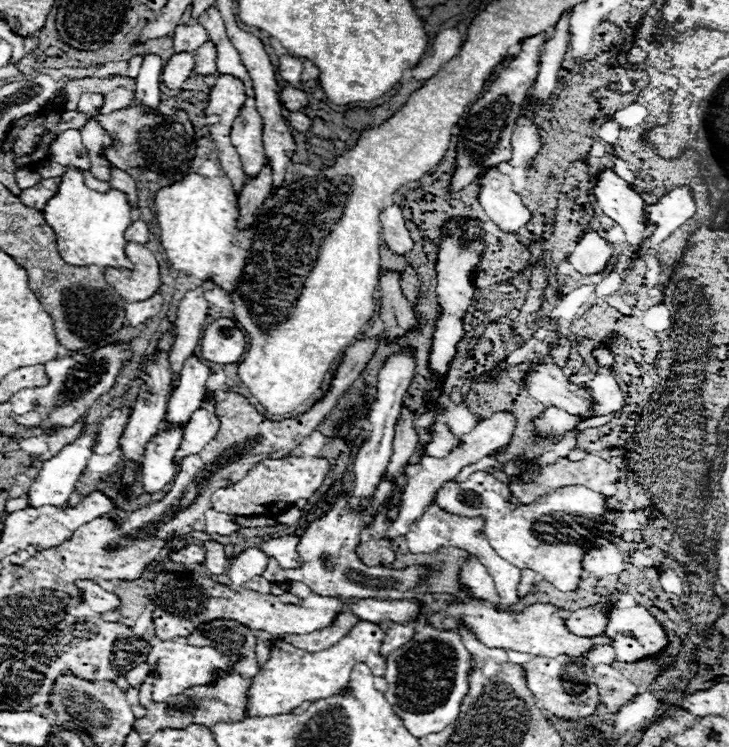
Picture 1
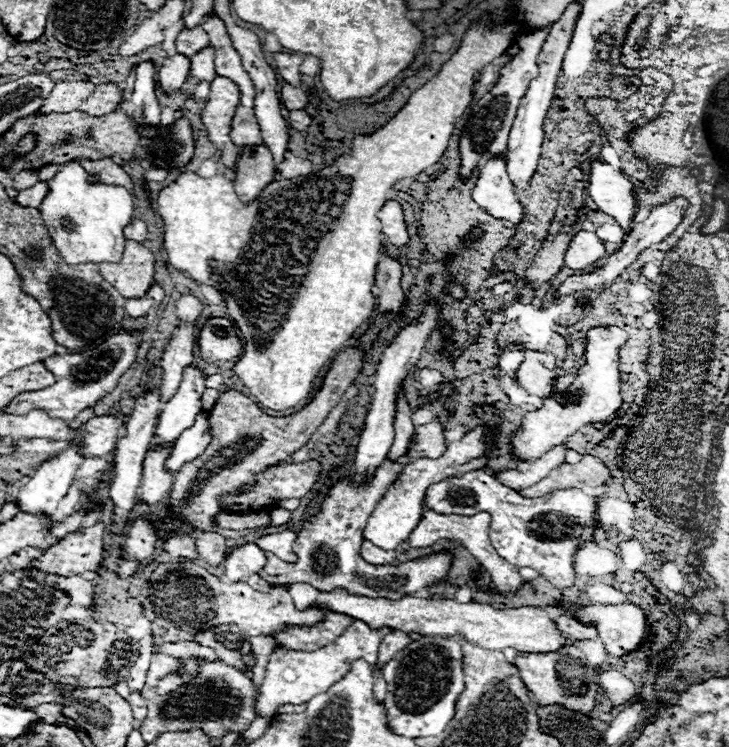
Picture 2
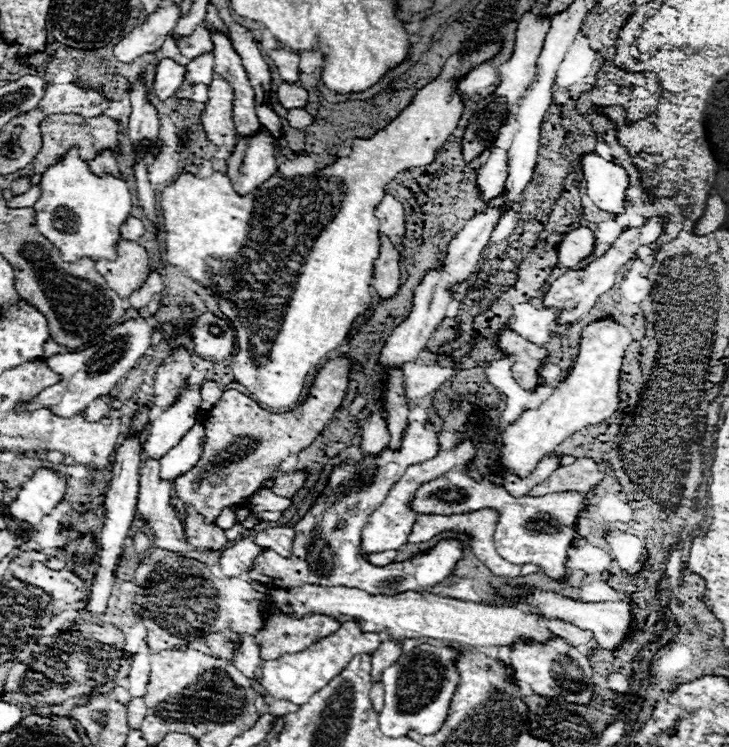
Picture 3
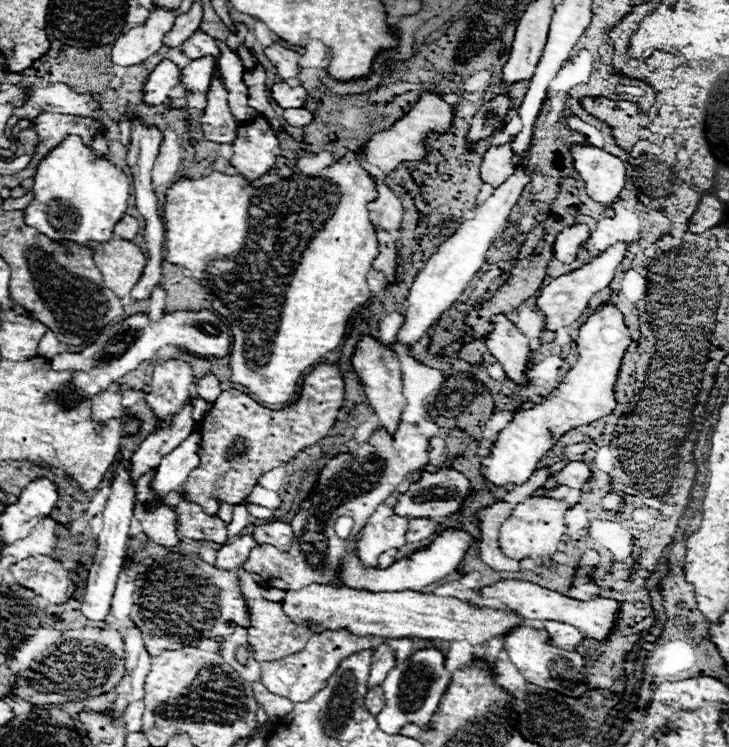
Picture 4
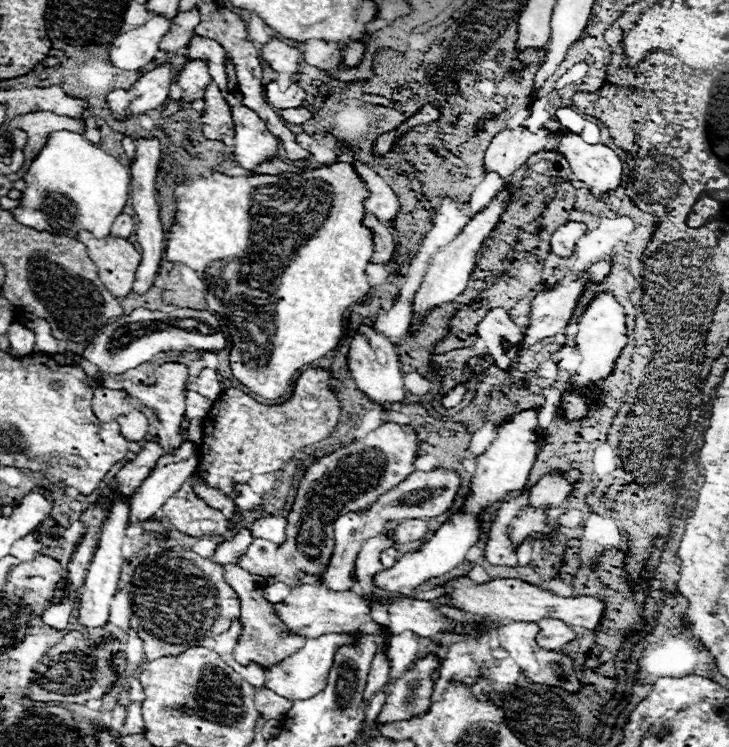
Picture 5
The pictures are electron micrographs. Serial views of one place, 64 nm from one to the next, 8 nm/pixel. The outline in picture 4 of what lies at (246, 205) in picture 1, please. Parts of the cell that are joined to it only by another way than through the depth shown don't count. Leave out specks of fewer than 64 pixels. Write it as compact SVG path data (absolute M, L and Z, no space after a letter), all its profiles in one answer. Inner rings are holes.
M258 114L254 122L238 126L232 166L246 180L258 180L268 174L278 156L278 138L268 128L268 122Z

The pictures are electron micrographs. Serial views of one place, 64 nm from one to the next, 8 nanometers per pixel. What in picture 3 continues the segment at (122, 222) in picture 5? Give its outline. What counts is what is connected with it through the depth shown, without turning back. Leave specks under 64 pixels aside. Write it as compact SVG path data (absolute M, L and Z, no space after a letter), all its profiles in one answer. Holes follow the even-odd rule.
M128 218L128 222L124 222L124 226L120 226L120 236L124 240L138 240L144 234L144 224L138 218Z

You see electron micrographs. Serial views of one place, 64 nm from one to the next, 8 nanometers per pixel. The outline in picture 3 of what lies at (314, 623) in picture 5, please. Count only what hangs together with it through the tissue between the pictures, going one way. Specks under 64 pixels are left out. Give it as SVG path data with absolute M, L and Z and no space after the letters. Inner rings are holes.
M300 586L288 590L288 604L298 618L308 614L332 616L338 622L356 622L364 632L386 632L392 640L404 638L436 638L444 642L460 642L470 646L512 646L516 640L546 642L552 632L542 626L542 616L522 612L510 606L486 606L474 602L460 602L454 598L442 598L436 594L422 596L420 592L404 592L396 596L368 594L356 588L344 586Z

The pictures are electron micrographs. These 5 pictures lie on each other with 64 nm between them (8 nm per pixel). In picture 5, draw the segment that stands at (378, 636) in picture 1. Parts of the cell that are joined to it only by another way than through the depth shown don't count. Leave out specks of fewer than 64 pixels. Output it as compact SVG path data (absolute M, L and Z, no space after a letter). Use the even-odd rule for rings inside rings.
M322 634L320 638L308 638L306 644L292 656L288 656L278 666L270 666L266 674L266 688L276 692L278 696L284 696L288 700L304 700L312 698L314 694L322 692L328 680L328 672L334 662L334 652L340 644L346 644L350 638L346 634Z

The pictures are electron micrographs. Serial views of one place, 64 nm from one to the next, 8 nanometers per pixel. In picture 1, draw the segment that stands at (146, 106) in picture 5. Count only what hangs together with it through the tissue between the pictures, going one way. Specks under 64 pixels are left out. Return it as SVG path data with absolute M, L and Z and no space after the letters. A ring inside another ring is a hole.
M188 52L174 54L162 68L162 84L170 90L180 90L184 80L192 74L194 70L194 56Z

